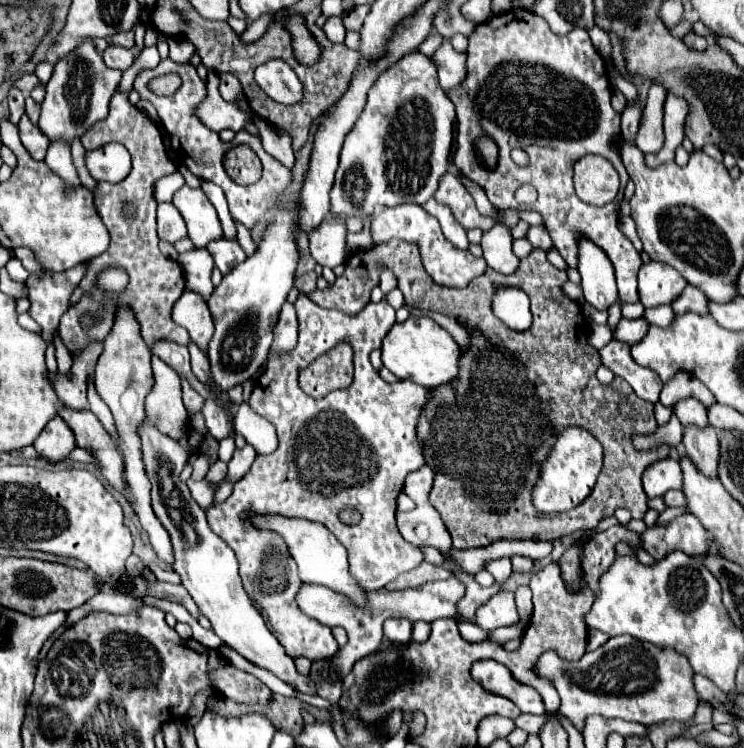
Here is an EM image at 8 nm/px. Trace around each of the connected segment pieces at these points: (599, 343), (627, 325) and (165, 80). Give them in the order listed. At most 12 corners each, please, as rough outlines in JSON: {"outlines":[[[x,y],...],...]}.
{"outlines":[[[592,326],[590,342],[604,348],[612,340],[608,326]],[[622,318],[614,340],[634,344],[648,332],[644,318]],[[176,74],[154,78],[150,82],[156,94],[172,94],[180,86]]]}

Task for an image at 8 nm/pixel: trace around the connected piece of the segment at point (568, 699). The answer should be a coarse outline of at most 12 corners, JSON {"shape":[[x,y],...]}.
{"shape":[[614,636],[576,662],[544,652],[560,712],[688,724],[688,658]]}

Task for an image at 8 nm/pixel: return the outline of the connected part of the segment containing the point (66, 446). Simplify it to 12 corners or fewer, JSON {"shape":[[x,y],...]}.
{"shape":[[60,416],[34,440],[42,458],[58,462],[76,448],[70,426]]}

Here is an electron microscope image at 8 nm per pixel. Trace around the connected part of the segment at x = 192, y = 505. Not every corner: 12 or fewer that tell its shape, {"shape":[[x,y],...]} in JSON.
{"shape":[[140,428],[152,508],[182,586],[238,654],[316,696],[242,588],[180,472],[188,452]]}

